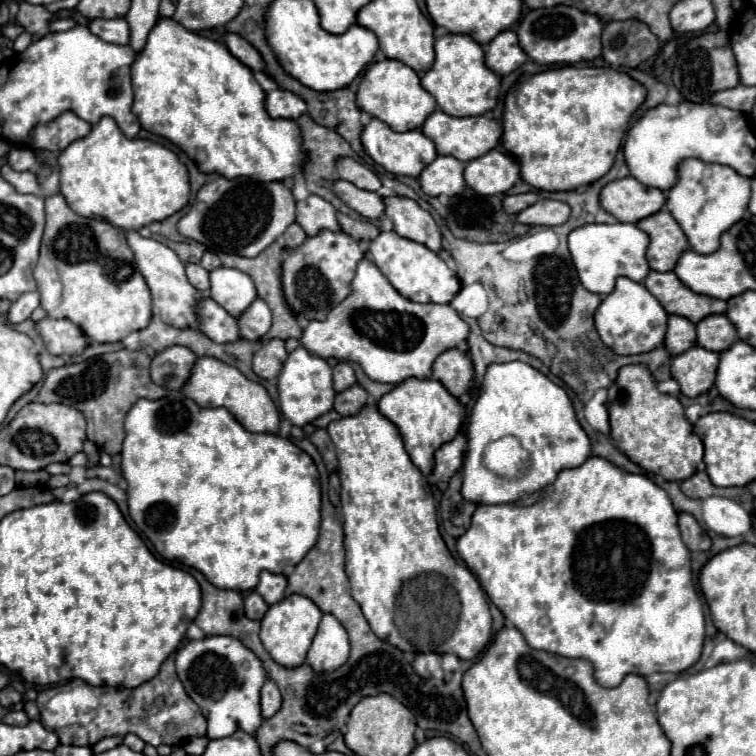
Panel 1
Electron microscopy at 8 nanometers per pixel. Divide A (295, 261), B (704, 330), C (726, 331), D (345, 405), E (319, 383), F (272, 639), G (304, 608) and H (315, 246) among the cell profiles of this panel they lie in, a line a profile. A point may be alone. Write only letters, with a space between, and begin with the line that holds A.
A H
B C
D
E
F G

